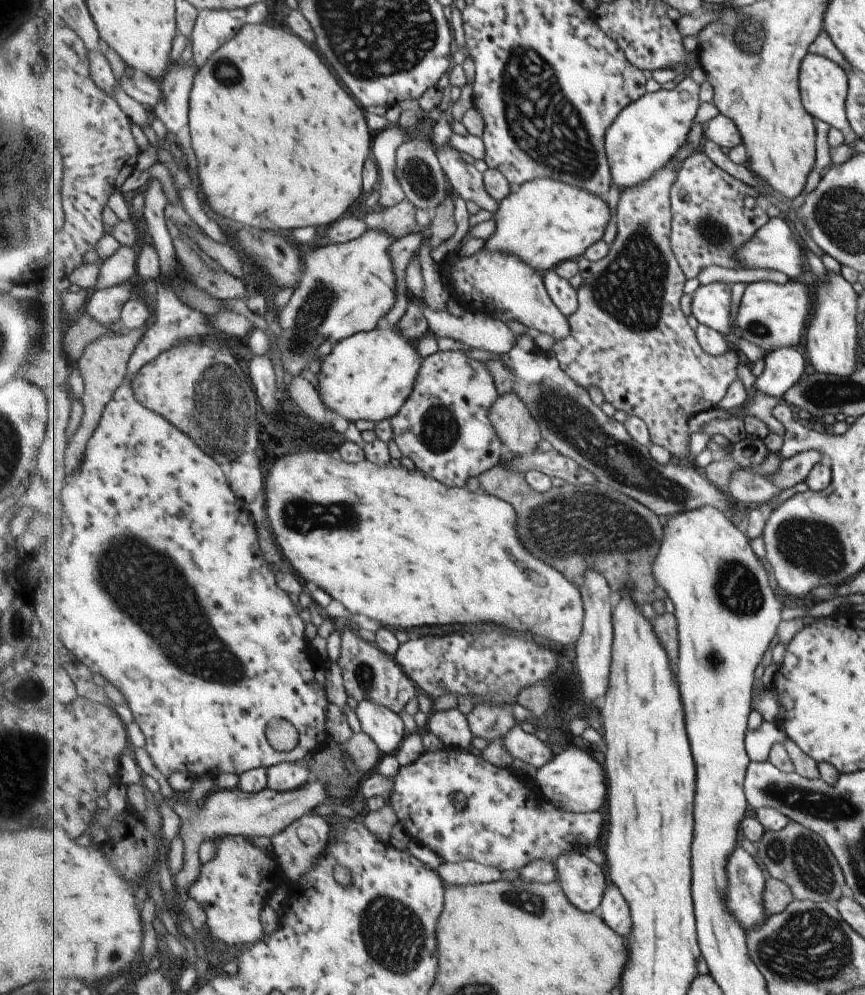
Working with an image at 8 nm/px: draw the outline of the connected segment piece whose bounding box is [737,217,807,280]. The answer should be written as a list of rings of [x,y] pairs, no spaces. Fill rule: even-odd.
[[[770,218],[770,223],[763,227],[749,244],[739,250],[737,260],[741,262],[741,269],[772,269],[779,270],[795,280],[799,274],[807,269],[805,250],[801,240],[797,240],[795,232],[783,218]]]

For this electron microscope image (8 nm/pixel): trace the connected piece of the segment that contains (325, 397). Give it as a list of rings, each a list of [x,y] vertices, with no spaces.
[[[398,328],[387,330],[374,329],[351,336],[335,345],[332,351],[322,360],[319,378],[319,395],[322,403],[329,411],[344,417],[352,423],[357,420],[382,422],[392,420],[403,409],[403,404],[411,398],[422,375],[426,358],[419,352],[416,340],[404,338]]]

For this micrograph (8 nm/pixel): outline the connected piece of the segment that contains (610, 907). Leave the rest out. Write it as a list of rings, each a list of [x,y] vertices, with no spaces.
[[[611,884],[606,889],[603,901],[601,902],[601,916],[615,928],[615,932],[621,932],[621,936],[629,936],[633,930],[633,920],[631,920],[631,910],[629,904],[625,902],[621,890]]]

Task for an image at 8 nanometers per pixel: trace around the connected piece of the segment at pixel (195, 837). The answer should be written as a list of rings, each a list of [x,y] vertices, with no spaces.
[[[319,778],[307,782],[305,786],[293,792],[275,792],[270,787],[259,793],[249,793],[238,786],[231,790],[214,789],[204,797],[204,802],[199,804],[198,811],[185,807],[182,800],[176,799],[170,805],[180,818],[178,835],[185,842],[186,856],[184,870],[175,876],[174,891],[185,900],[189,894],[189,886],[193,886],[193,882],[201,876],[203,865],[199,860],[199,846],[203,841],[214,843],[221,836],[272,838],[294,824],[295,820],[303,819],[303,816],[321,806],[327,799],[329,799],[329,786]]]

